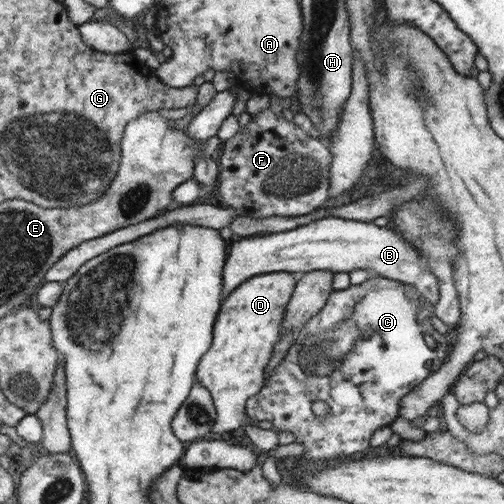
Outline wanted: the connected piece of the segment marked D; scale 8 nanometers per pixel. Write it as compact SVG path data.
M291 273L262 274L243 281L227 296L227 302L223 302L223 314L219 314L219 326L215 326L215 346L206 350L207 358L198 363L198 383L210 391L214 409L218 411L213 426L216 436L243 427L245 402L262 390L263 368L279 338L281 318L285 317L295 285Z

